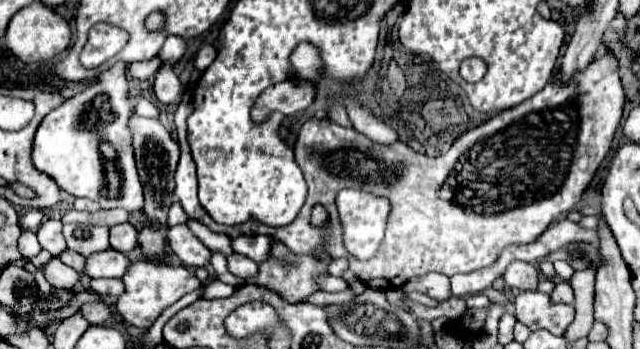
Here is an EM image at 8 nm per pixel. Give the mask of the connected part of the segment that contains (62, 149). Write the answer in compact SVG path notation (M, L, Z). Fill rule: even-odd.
M118 61L96 83L66 99L42 119L32 149L36 169L50 175L70 195L98 201L102 209L144 211L144 191L134 163L132 137L128 137L128 117L132 111L134 107L128 103L126 65ZM102 143L108 143L116 151L114 159L104 159L100 153Z

